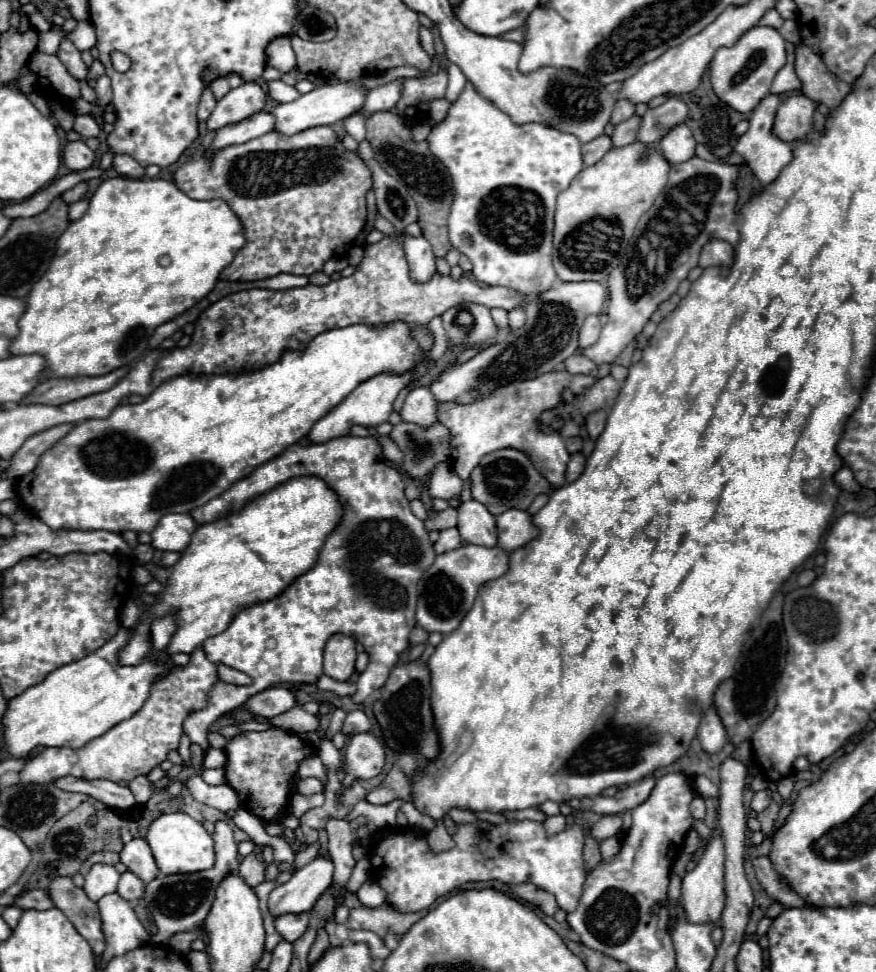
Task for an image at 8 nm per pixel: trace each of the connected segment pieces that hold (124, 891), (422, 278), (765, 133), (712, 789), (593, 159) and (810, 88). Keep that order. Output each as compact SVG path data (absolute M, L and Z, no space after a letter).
M125 871L119 879L117 893L127 901L139 901L145 893L145 883L137 875L133 875L131 871Z
M405 235L403 247L405 247L405 257L411 269L411 277L419 283L429 281L431 275L435 273L435 255L431 251L429 241L425 241L425 237Z
M767 95L767 97L753 109L753 115L751 115L751 119L749 119L749 129L747 129L745 135L739 137L737 147L735 147L735 151L745 157L747 165L749 165L751 171L757 175L757 179L761 181L761 185L769 185L771 181L775 181L775 179L779 177L781 169L783 169L785 165L789 165L791 159L793 159L793 149L791 149L791 145L785 143L785 141L781 141L781 139L777 139L777 137L771 133L773 117L775 117L777 105L781 103L783 97L785 97L785 95Z
M695 777L695 793L703 799L719 799L719 787L713 785L707 777Z
M601 135L589 143L583 145L583 161L585 165L593 165L597 163L609 149L611 149L611 137L609 135Z
M785 19L779 33L795 47L795 73L803 83L803 93L813 101L823 101L829 109L839 105L839 101L851 91L849 83L833 75L821 57L803 43L795 19Z

